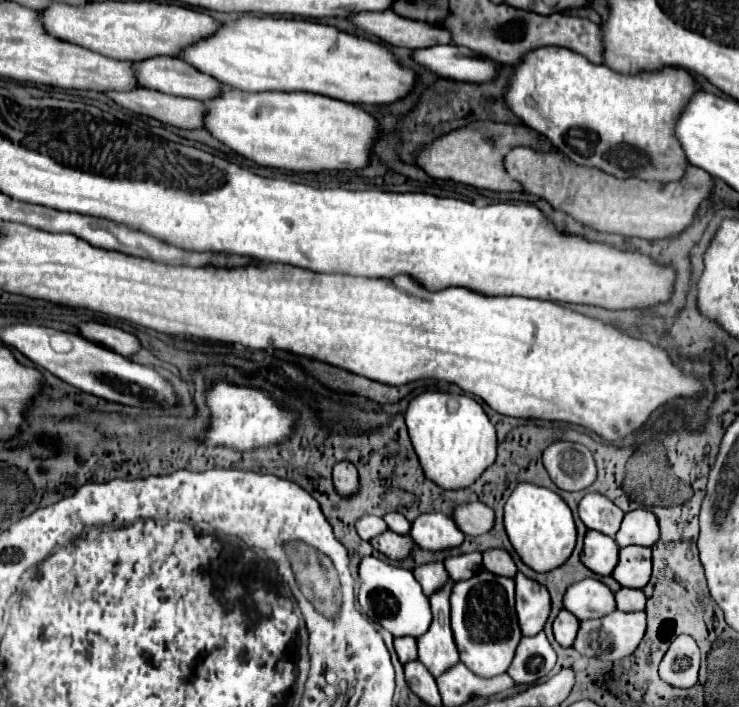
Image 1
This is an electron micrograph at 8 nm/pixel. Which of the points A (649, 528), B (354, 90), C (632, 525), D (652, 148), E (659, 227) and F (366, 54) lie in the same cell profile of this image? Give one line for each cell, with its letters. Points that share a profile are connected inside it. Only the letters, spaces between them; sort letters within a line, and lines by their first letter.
A C
B F
D
E

